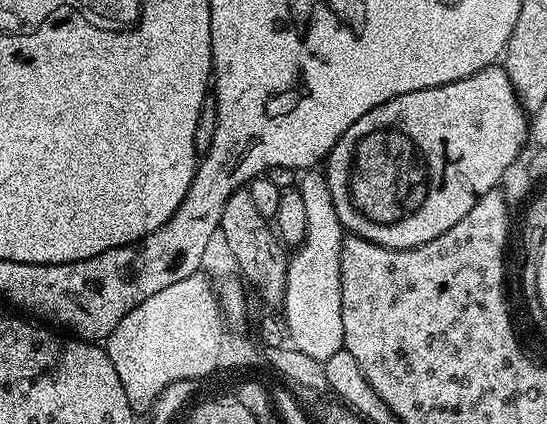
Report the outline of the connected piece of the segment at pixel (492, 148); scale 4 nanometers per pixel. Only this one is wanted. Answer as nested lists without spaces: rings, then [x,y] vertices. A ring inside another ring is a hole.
[[[496,64],[487,66],[483,70],[478,70],[473,76],[462,78],[456,82],[450,82],[444,86],[434,86],[425,88],[417,92],[405,92],[377,108],[373,112],[365,112],[349,132],[337,140],[337,144],[331,149],[331,153],[325,159],[325,173],[329,192],[333,196],[333,208],[337,208],[337,216],[341,220],[344,231],[348,235],[356,238],[364,238],[373,244],[381,244],[381,248],[393,248],[394,250],[404,250],[405,248],[417,248],[421,244],[429,244],[429,240],[437,240],[441,232],[449,232],[473,204],[485,192],[496,189],[500,185],[499,181],[503,178],[503,173],[514,164],[519,158],[519,153],[523,150],[523,145],[529,142],[529,114],[519,103],[519,97],[515,94],[515,89],[506,69],[502,65]]]

